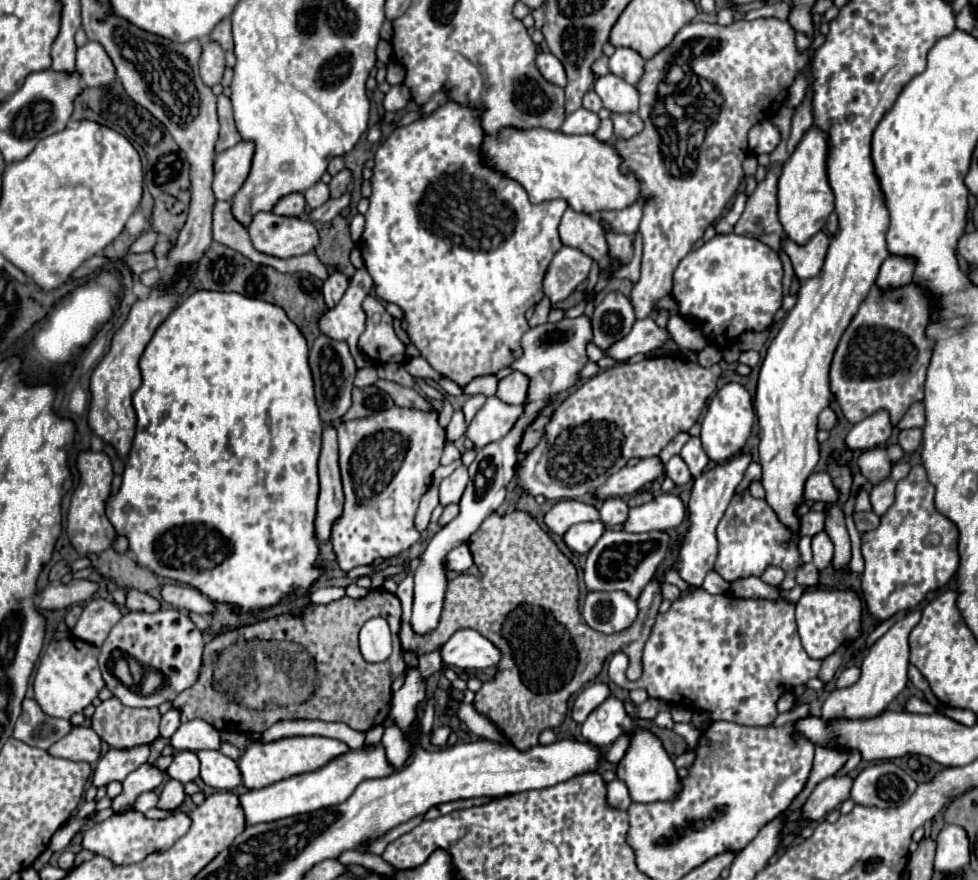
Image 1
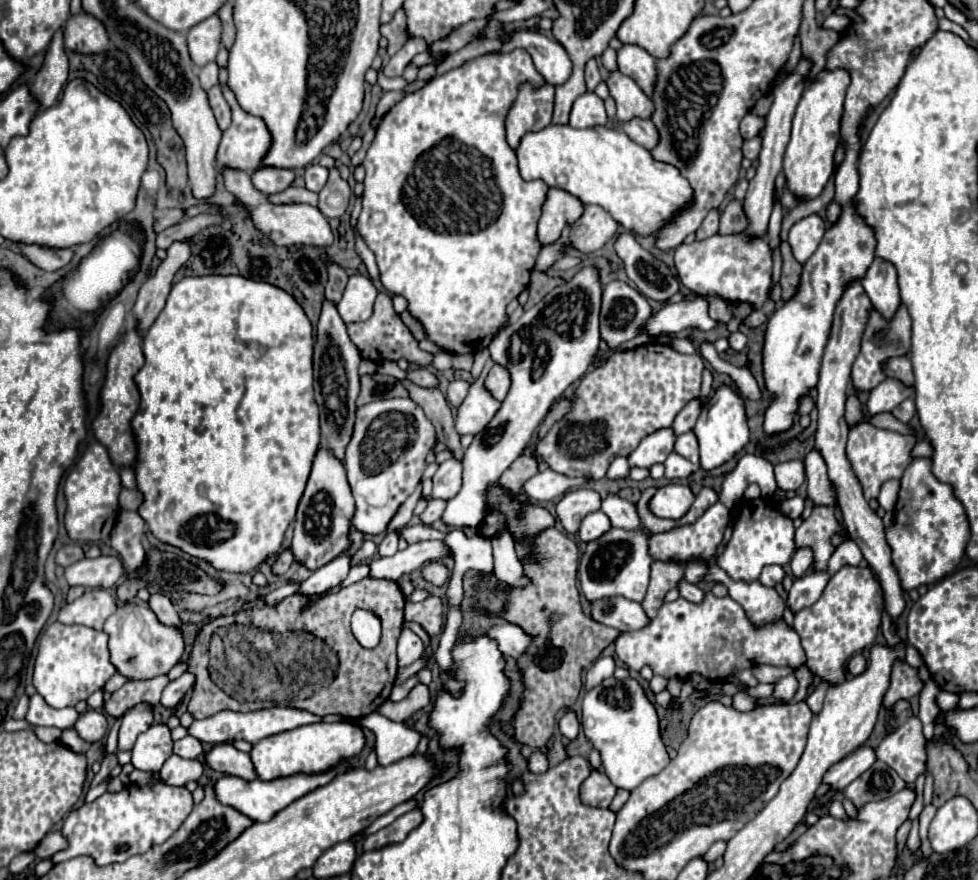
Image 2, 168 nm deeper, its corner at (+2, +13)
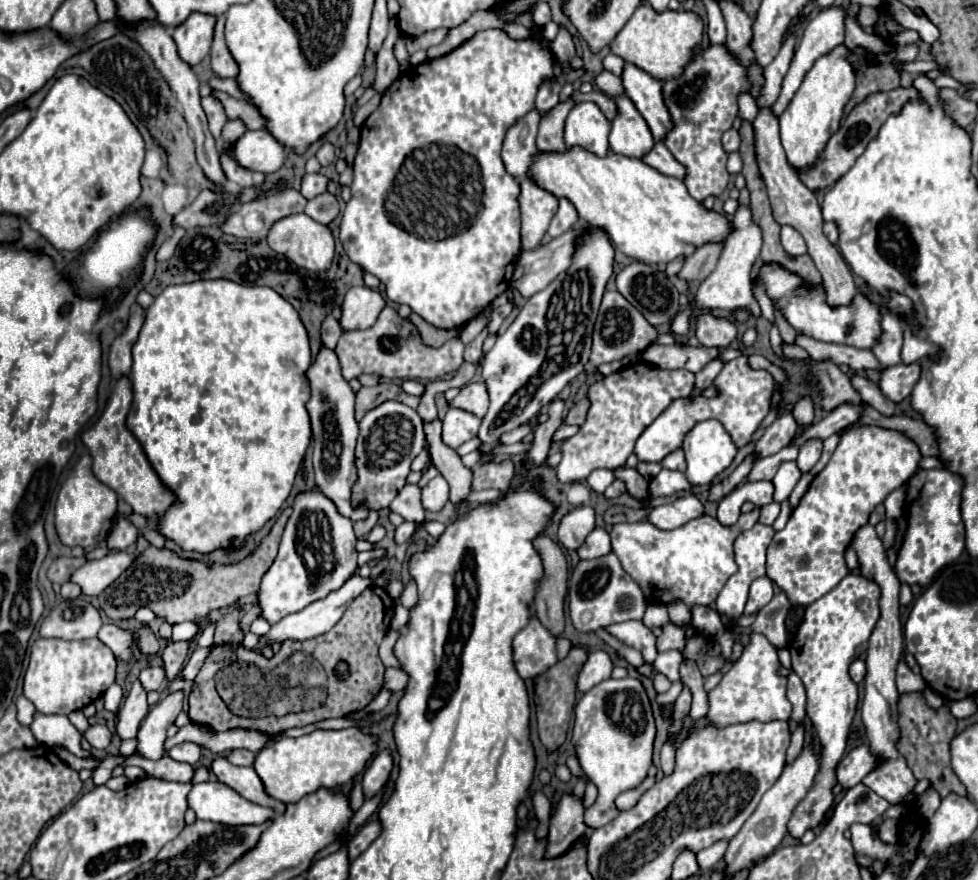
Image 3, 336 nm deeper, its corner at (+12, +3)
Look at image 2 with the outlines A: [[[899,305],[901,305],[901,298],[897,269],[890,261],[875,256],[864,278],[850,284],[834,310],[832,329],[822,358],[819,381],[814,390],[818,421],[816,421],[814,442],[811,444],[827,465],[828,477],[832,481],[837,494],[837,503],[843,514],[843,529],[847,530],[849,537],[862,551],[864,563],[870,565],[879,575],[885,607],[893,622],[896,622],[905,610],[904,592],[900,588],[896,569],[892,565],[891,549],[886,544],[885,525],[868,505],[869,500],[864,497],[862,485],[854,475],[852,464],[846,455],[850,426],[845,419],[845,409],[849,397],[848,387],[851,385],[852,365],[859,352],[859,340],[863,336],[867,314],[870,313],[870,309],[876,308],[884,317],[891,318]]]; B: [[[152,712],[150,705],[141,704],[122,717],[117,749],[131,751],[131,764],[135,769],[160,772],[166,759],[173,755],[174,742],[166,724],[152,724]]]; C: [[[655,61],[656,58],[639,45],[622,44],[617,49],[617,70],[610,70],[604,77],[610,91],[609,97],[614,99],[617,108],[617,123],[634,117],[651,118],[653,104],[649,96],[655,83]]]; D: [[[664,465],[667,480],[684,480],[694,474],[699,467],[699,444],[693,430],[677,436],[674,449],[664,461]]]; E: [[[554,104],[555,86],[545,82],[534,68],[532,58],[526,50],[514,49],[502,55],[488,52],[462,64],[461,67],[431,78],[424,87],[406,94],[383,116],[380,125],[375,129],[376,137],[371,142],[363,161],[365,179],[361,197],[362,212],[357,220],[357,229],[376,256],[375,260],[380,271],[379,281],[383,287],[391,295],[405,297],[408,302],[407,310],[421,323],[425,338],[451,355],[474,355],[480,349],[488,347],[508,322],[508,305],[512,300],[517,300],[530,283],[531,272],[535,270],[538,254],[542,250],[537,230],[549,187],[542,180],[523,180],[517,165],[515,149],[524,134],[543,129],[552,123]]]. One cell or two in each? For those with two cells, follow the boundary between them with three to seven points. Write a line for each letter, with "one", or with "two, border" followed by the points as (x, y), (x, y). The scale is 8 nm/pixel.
A: two, border (861, 280), (860, 284), (873, 307)
B: two, border (152, 725), (135, 739), (131, 750)
C: two, border (617, 70), (619, 69), (627, 74), (648, 96)
D: two, border (673, 451), (675, 450), (685, 456), (696, 467)
E: two, border (545, 82), (536, 86), (523, 81), (517, 87), (504, 118), (505, 138), (514, 150)

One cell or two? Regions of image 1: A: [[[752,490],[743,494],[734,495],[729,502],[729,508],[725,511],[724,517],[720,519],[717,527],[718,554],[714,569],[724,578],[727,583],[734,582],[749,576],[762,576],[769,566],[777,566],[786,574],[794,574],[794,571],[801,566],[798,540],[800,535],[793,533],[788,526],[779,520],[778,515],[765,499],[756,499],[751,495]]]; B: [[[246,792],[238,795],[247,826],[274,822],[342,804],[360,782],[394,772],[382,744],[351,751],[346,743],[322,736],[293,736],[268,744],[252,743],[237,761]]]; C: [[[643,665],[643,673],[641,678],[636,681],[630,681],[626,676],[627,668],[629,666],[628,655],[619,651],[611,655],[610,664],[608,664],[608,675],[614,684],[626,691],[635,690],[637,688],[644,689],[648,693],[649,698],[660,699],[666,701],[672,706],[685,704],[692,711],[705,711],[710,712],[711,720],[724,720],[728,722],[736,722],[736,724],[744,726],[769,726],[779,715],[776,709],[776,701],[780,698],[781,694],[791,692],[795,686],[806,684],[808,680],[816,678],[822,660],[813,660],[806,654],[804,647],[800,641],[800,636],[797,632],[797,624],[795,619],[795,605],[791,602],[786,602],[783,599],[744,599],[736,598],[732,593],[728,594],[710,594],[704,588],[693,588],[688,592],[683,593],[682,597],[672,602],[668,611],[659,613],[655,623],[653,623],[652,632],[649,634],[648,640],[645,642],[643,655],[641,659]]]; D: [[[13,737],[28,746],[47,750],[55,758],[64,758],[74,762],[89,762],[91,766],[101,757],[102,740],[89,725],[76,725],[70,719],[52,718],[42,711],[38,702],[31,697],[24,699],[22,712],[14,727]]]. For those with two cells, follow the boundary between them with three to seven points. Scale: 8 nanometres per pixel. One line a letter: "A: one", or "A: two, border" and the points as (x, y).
A: one
B: two, border (351, 751), (334, 757), (312, 771), (297, 773), (264, 787), (249, 790)
C: one
D: two, border (73, 726), (66, 735), (46, 749)

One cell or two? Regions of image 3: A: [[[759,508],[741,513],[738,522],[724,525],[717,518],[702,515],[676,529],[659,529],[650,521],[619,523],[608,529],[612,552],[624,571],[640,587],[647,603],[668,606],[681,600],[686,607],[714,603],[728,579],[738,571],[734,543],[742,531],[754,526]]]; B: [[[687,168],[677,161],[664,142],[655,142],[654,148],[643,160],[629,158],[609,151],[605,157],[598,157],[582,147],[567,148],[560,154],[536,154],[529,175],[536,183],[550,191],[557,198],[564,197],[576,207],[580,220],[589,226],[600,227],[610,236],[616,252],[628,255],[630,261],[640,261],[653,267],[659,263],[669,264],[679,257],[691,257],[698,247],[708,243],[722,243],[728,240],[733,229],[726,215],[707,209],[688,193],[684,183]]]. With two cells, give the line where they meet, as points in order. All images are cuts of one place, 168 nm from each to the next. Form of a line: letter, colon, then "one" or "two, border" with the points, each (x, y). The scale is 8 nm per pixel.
A: one
B: two, border (642, 160), (661, 173), (683, 179)

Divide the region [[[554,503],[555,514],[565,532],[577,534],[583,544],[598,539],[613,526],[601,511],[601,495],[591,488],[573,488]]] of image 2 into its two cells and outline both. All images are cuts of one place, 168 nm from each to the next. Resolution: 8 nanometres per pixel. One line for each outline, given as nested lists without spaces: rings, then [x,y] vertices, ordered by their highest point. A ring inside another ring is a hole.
[[[573,488],[554,503],[555,514],[565,532],[568,535],[577,534],[584,517],[601,510],[601,495],[591,488]]]
[[[601,510],[593,511],[592,513],[588,513],[581,521],[577,535],[583,544],[588,544],[590,541],[598,539],[598,537],[606,533],[612,526],[606,513]]]

